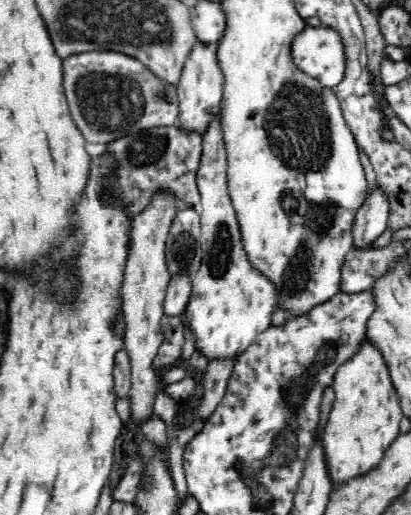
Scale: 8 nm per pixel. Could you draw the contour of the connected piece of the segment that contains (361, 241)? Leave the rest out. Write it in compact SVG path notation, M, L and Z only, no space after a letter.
M377 188L372 195L368 195L365 202L360 206L355 214L355 219L351 228L352 247L353 250L372 249L372 244L384 234L386 230L386 221L388 220L388 201Z

